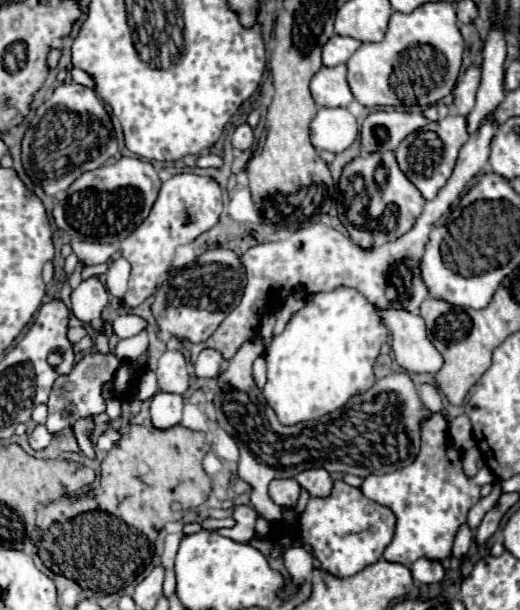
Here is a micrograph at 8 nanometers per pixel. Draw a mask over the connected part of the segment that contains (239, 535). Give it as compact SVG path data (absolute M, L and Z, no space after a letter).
M241 505L241 507L235 507L235 513L233 513L233 519L235 519L235 527L231 529L217 529L219 535L225 535L233 541L241 541L241 543L249 543L251 539L257 537L257 531L255 531L255 523L259 515L250 505Z

